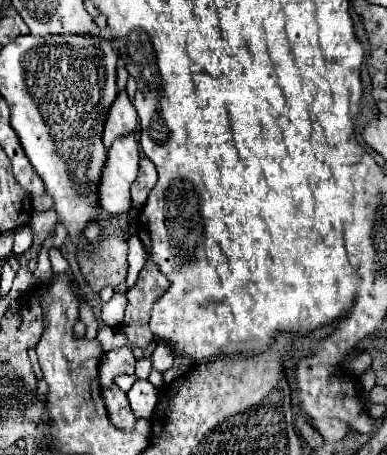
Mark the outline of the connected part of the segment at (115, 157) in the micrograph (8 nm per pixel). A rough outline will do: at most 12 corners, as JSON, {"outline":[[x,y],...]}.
{"outline":[[133,136],[109,148],[99,208],[117,216],[131,208],[129,188],[139,170]]}

